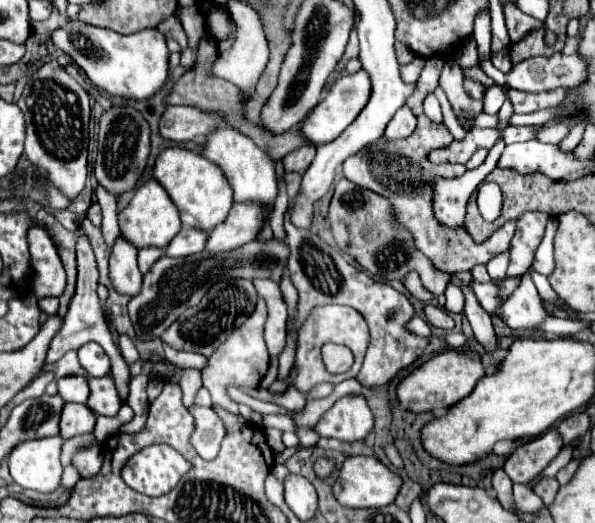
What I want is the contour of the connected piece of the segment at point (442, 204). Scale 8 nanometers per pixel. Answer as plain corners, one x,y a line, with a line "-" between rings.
499,141
489,151
483,165
479,165
477,169
467,171
461,179
449,179
449,181
439,179
439,183
435,183
433,207
435,207
437,219
441,219
443,225
449,225
449,227
461,227
463,225
465,205
467,205
471,193
497,167
497,161
499,161
503,149
505,149
505,145
503,145
503,141

